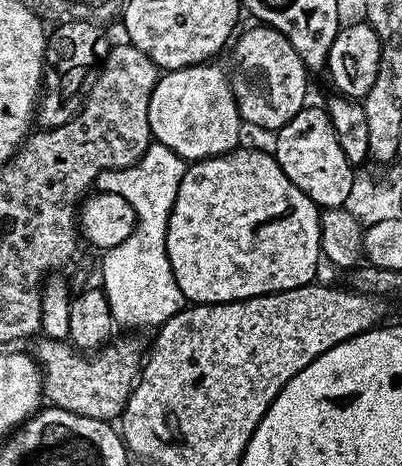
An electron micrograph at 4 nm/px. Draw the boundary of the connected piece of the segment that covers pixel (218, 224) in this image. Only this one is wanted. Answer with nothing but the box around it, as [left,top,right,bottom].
[166,146,322,304]

